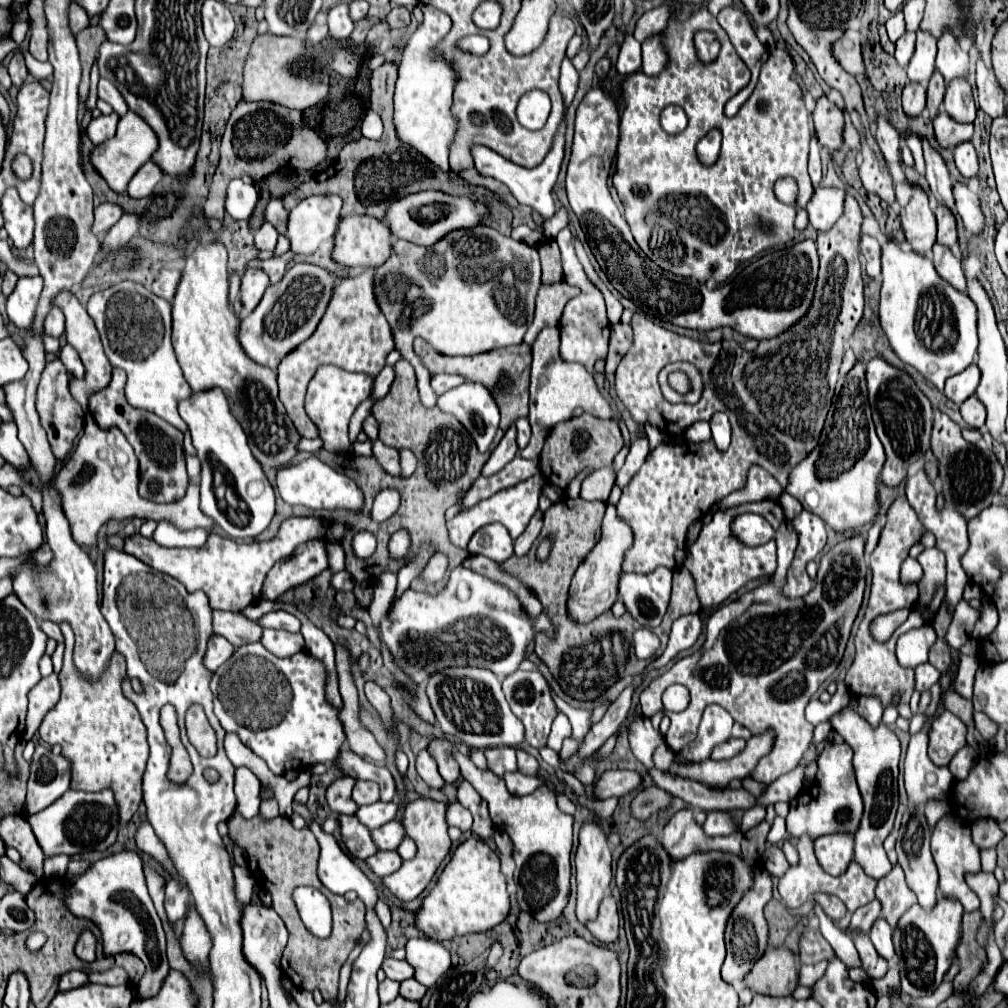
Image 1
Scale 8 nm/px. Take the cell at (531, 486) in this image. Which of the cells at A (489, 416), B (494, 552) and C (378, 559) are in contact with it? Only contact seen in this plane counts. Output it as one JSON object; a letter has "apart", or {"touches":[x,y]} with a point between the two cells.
{"A":"apart","B":{"touches":[491,523]},"C":{"touches":[450,541]}}

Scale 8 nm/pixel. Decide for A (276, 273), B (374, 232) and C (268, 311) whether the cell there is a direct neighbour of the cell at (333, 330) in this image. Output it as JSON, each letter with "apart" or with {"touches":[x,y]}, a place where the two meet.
{"A":"apart","B":{"touches":[365,268]},"C":{"touches":[313,330]}}

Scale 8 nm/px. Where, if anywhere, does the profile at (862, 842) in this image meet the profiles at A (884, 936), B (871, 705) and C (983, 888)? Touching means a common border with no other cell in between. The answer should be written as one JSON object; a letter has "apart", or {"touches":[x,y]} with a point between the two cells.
{"A":"apart","B":{"touches":[863,718]},"C":"apart"}

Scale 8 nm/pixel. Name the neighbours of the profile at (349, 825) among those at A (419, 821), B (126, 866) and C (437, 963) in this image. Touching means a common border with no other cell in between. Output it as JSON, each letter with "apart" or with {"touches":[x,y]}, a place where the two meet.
{"A":"apart","B":"apart","C":"apart"}

